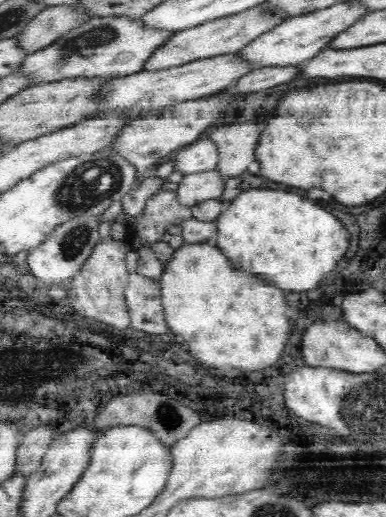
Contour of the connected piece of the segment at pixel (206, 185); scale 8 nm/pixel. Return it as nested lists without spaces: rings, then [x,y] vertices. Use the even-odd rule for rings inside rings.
[[[216,169],[185,175],[175,191],[178,203],[190,207],[205,199],[219,198],[224,181]]]

